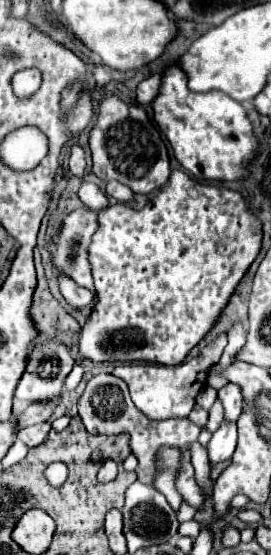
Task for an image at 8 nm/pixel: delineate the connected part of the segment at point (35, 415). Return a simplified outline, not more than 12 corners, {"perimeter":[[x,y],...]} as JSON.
{"perimeter":[[28,404],[16,414],[18,430],[50,418],[56,404],[50,408]]}

